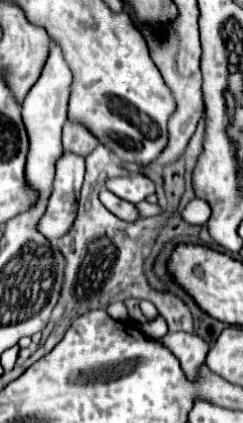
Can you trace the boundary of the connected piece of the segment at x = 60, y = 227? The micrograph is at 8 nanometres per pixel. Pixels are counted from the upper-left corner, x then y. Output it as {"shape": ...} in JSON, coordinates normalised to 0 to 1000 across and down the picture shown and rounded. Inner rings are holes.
{"shape":[[[267,355],[259,369],[235,378],[218,459],[202,463],[193,496],[152,530],[152,544],[185,563],[202,567],[243,563],[284,544],[284,534],[300,534],[342,411],[350,411],[350,374]]]}

